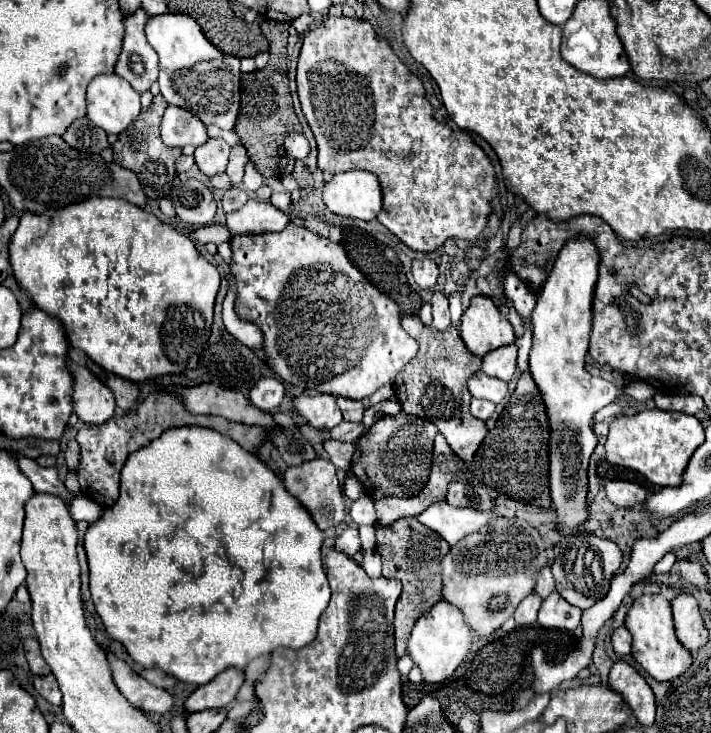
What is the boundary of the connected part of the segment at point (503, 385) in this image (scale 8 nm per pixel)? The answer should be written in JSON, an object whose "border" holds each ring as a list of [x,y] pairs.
{"border":[[[477,372],[473,378],[469,378],[469,392],[473,398],[485,398],[493,404],[499,404],[507,394],[507,382],[499,378],[491,378],[483,372]]]}

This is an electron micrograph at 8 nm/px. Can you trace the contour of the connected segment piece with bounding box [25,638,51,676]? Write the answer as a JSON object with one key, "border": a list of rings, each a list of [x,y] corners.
{"border":[[[29,638],[25,640],[25,656],[27,656],[27,662],[29,662],[29,668],[35,676],[47,676],[51,674],[47,662],[43,660],[41,656],[41,650],[39,650],[39,642],[35,638]]]}

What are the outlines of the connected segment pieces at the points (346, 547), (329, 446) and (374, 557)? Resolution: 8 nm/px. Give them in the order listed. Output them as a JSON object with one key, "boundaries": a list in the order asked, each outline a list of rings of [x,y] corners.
{"boundaries":[[[[345,528],[341,532],[341,536],[337,536],[335,542],[335,550],[349,554],[349,558],[361,550],[361,538],[359,538],[359,530],[357,528]]],[[[323,440],[323,448],[331,456],[331,462],[335,464],[337,470],[341,470],[341,472],[349,470],[351,456],[355,452],[355,444],[347,444],[347,442],[339,442],[339,440],[329,440],[329,442]]],[[[367,550],[365,552],[365,560],[363,560],[363,570],[367,572],[369,578],[379,578],[381,576],[381,556],[375,550]]]]}

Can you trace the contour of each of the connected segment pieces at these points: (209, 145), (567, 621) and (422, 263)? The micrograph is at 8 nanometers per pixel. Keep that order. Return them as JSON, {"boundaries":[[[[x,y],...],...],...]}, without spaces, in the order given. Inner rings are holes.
{"boundaries":[[[[209,138],[205,144],[195,148],[195,162],[205,176],[225,172],[229,158],[229,144],[221,138]]],[[[553,592],[549,598],[543,600],[543,606],[539,610],[539,624],[545,628],[575,630],[581,624],[581,610]]],[[[431,258],[415,260],[413,262],[413,278],[415,278],[415,282],[417,282],[419,288],[431,290],[437,284],[437,276],[439,276],[437,264]]]]}

